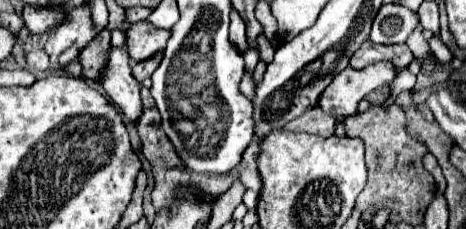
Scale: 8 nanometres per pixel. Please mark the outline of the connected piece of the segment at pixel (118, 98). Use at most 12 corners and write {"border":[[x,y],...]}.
{"border":[[112,48],[102,88],[136,124],[144,106],[128,52]]}

